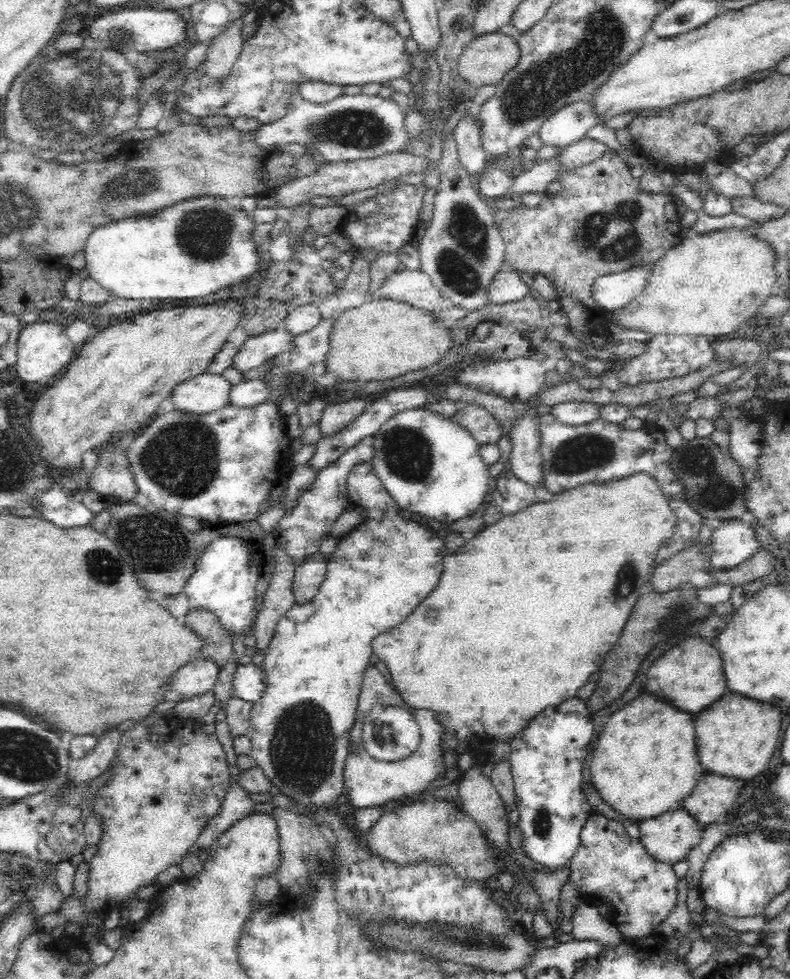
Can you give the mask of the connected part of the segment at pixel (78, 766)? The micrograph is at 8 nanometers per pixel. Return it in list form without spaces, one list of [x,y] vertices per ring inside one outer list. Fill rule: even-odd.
[[[119,723],[102,735],[97,745],[84,758],[72,760],[66,775],[73,776],[77,782],[84,782],[96,778],[100,772],[107,770],[113,760],[114,752],[119,747],[119,737],[125,732],[122,726],[125,727],[125,723]]]

